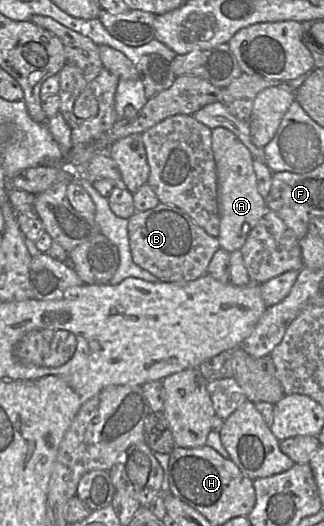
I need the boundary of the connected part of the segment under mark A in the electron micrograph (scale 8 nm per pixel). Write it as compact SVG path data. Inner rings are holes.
M228 129L212 130L212 151L217 171L217 192L220 213L220 248L232 253L241 249L250 231L268 209L266 199L257 188L254 158L248 148Z

